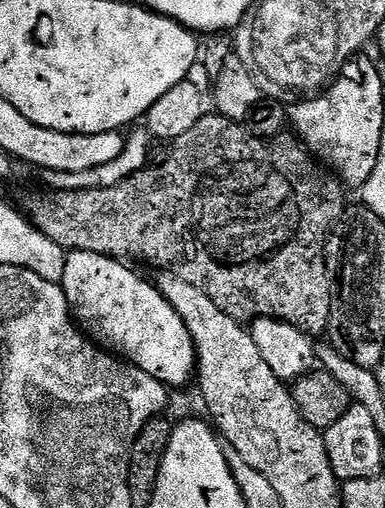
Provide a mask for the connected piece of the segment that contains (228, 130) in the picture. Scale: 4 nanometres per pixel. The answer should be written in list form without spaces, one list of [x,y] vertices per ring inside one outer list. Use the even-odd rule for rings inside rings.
[[[207,113],[188,133],[184,133],[179,139],[173,140],[170,156],[163,161],[159,167],[147,165],[142,171],[128,176],[126,180],[110,188],[88,189],[87,191],[60,192],[47,190],[44,195],[30,195],[26,199],[24,214],[31,225],[44,237],[56,241],[62,250],[67,253],[75,251],[91,251],[99,257],[105,257],[115,261],[126,261],[130,259],[143,259],[146,263],[155,263],[162,271],[171,271],[180,277],[180,281],[188,281],[188,285],[196,285],[200,293],[208,293],[228,317],[236,322],[249,325],[255,319],[282,319],[288,325],[305,331],[311,337],[325,332],[330,325],[330,314],[332,313],[332,301],[334,300],[334,287],[332,286],[332,275],[328,270],[328,246],[326,238],[338,226],[338,220],[347,209],[347,192],[344,184],[337,175],[331,173],[323,164],[319,163],[301,142],[286,139],[287,137],[275,137],[273,139],[261,139],[250,132],[249,126],[241,122],[225,119],[217,113]]]

